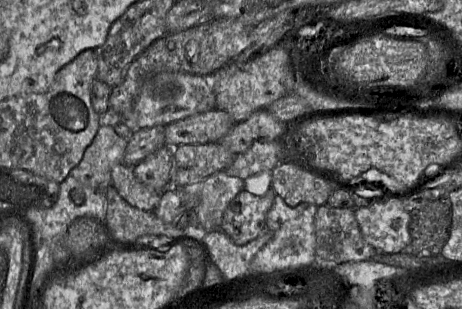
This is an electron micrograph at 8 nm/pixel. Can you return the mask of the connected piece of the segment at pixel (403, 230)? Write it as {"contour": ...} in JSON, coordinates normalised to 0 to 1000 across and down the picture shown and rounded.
{"contour":[[[831,634],[797,667],[771,670],[766,696],[788,777],[820,819],[864,819],[887,786],[890,696],[872,673],[868,647]]]}

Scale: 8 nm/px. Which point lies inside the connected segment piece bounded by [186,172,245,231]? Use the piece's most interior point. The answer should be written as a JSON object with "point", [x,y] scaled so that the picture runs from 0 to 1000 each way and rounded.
{"point":[463,628]}

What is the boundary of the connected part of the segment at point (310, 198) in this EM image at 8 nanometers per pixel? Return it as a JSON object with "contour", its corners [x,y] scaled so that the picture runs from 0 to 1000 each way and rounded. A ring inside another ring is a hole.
{"contour":[[[630,524],[602,531],[587,563],[587,612],[630,670],[708,660],[723,615],[703,579]]]}

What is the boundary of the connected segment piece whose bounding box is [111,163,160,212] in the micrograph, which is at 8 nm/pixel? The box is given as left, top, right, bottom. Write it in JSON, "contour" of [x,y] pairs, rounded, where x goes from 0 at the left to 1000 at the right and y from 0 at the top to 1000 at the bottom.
{"contour":[[[266,528],[245,540],[240,602],[266,647],[305,686],[333,686],[344,657],[346,628],[305,592],[284,540]]]}

